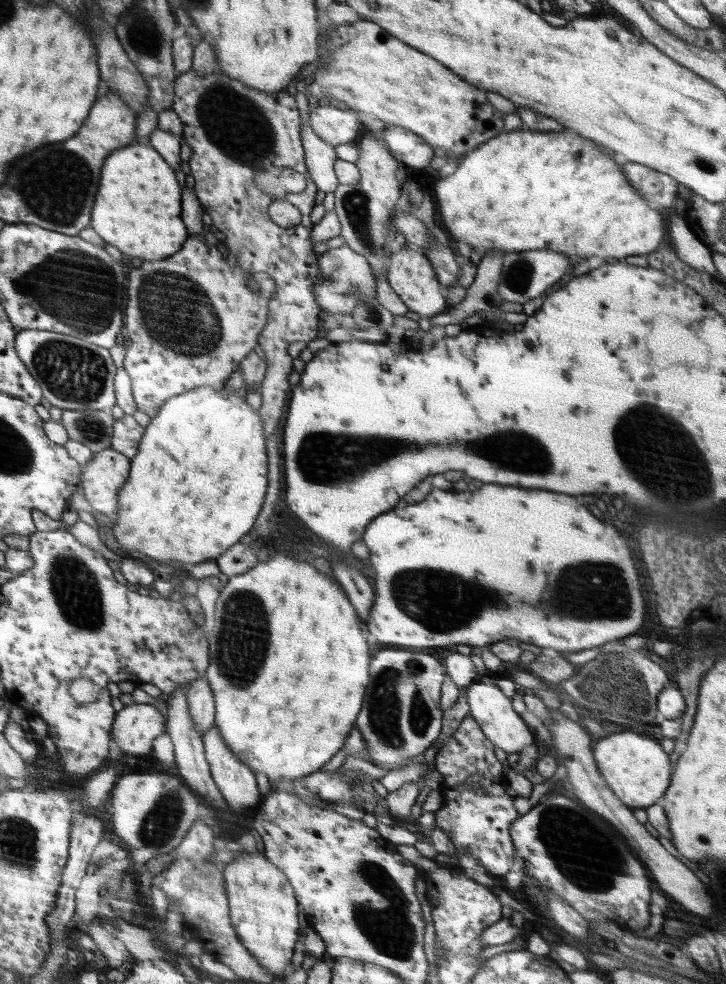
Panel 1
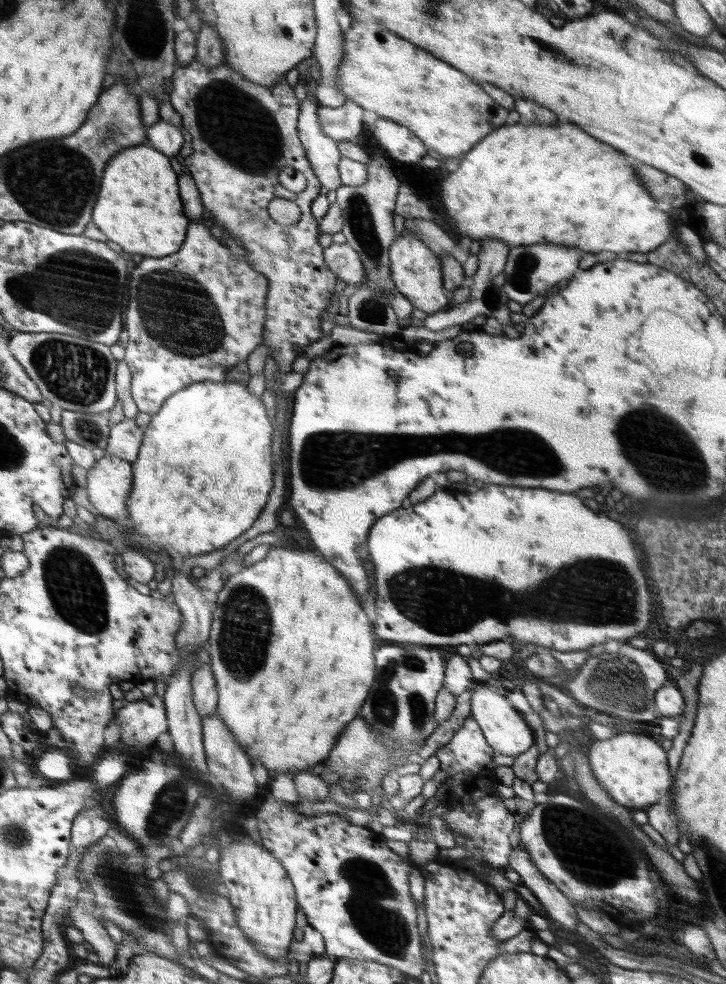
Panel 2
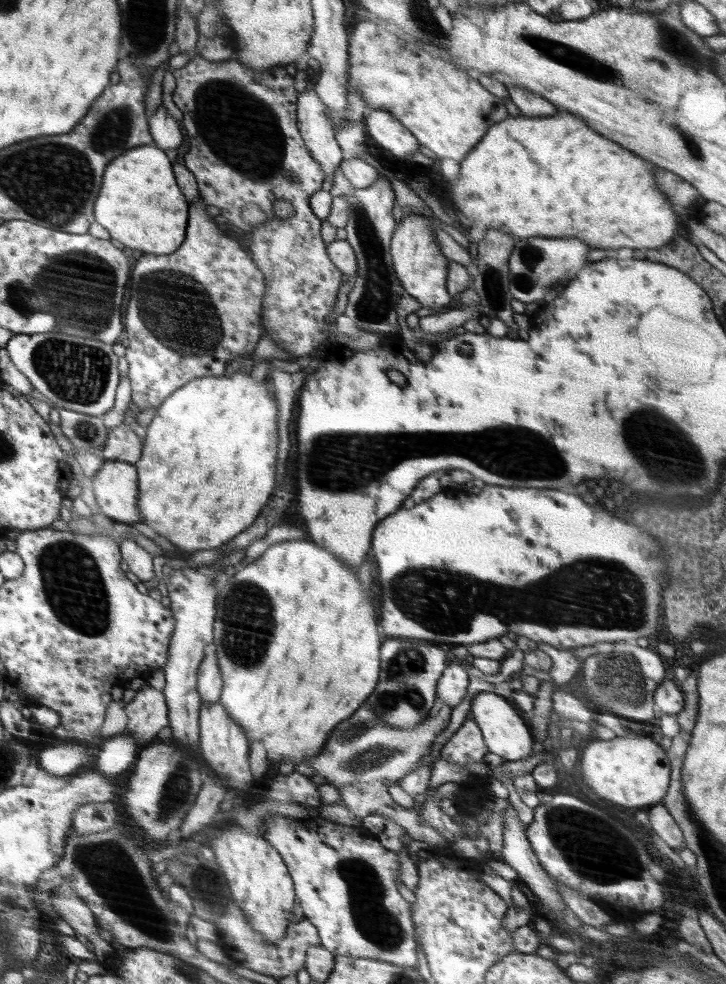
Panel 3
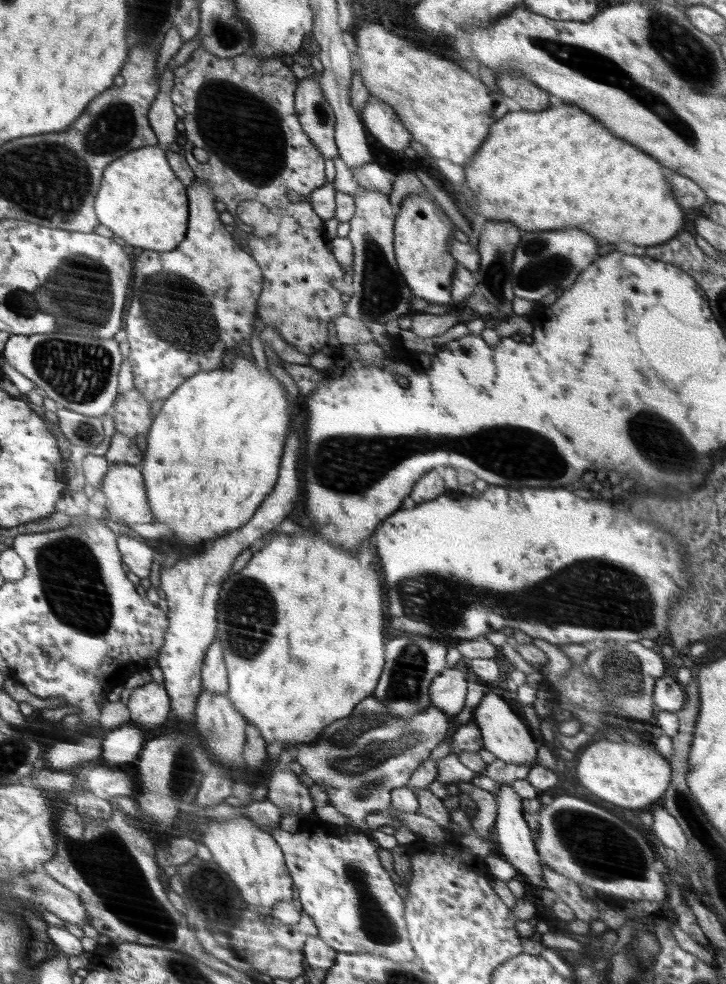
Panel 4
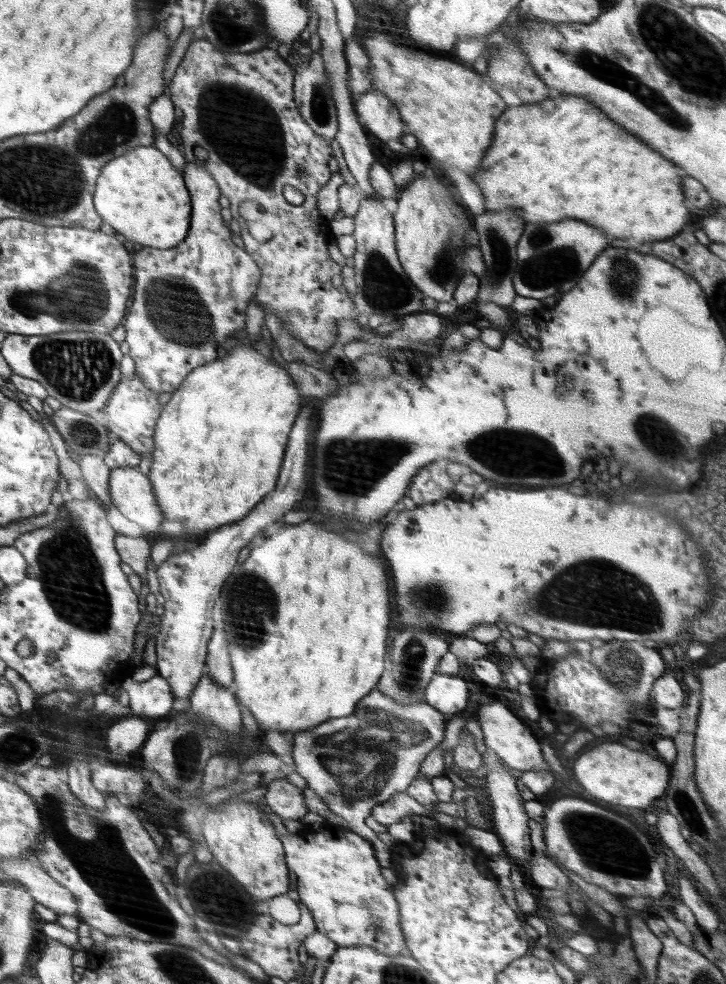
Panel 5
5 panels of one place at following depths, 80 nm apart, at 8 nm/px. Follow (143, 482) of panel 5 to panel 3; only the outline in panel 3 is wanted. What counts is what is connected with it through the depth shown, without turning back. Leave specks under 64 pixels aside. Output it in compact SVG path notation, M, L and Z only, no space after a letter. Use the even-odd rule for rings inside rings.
M104 461L93 476L92 490L101 514L131 525L143 519L138 502L138 471L132 463Z

